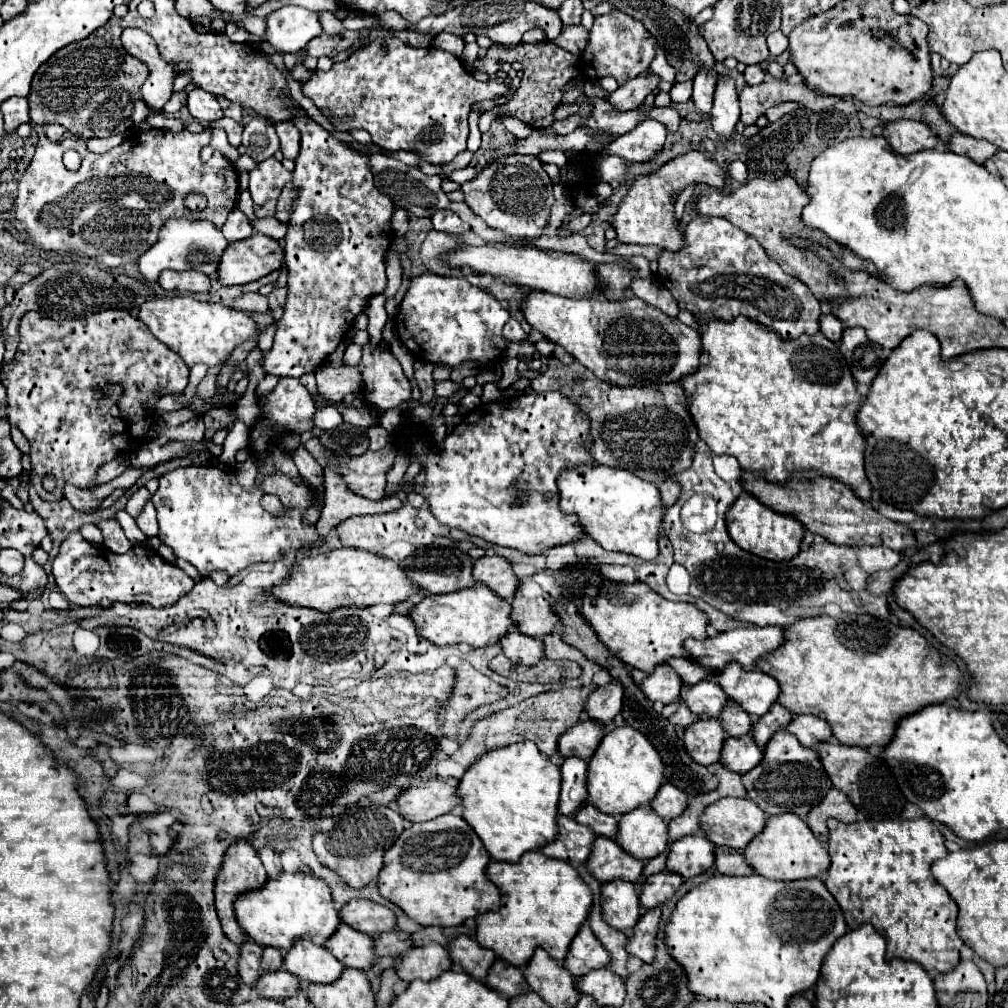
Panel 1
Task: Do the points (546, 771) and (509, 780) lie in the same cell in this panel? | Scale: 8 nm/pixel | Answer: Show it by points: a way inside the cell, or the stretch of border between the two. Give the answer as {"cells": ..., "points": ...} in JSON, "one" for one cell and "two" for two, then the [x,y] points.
{"cells":"one","points":[[528,777]]}

